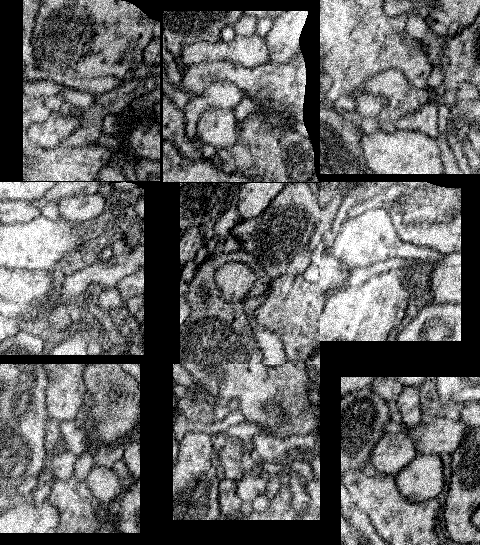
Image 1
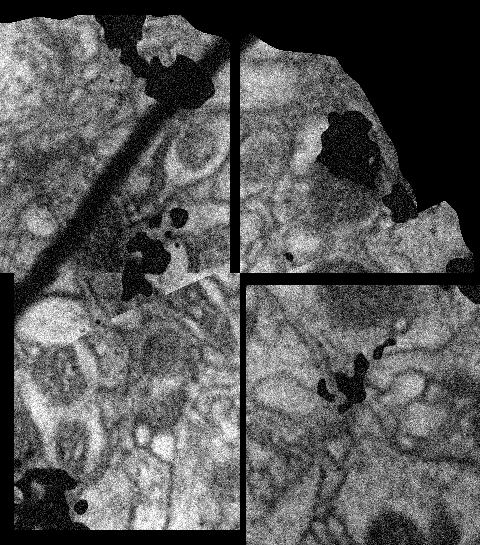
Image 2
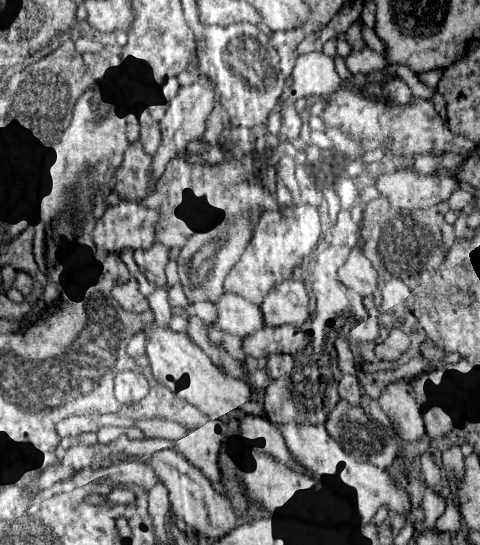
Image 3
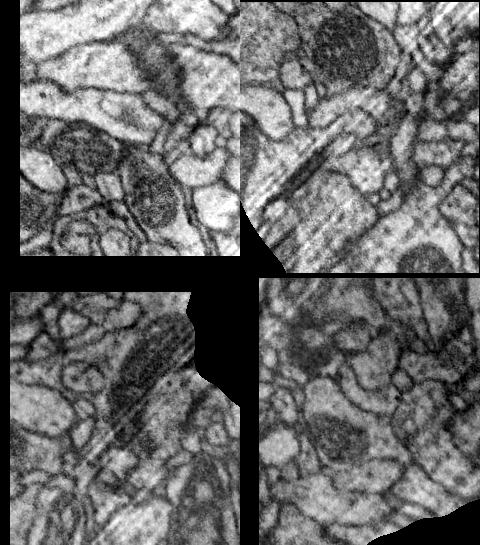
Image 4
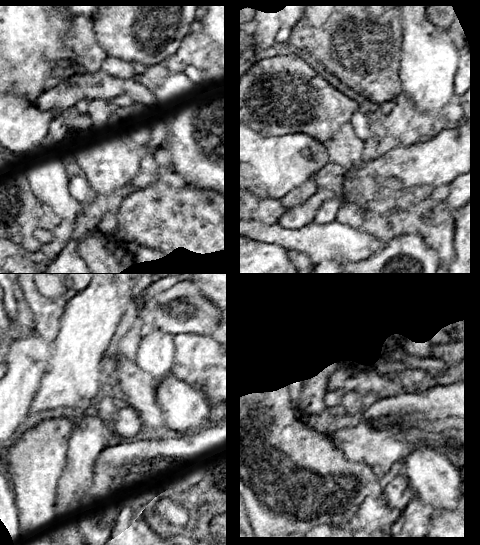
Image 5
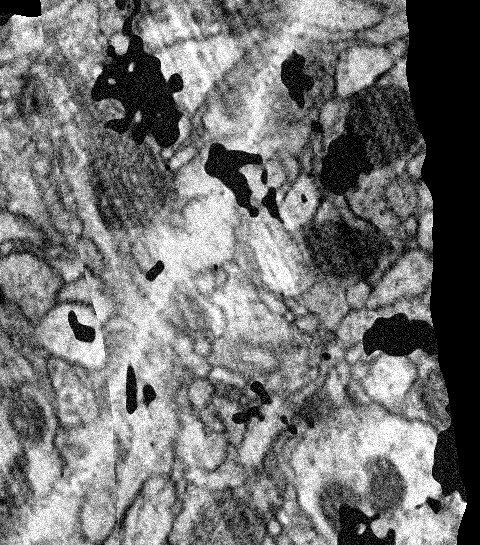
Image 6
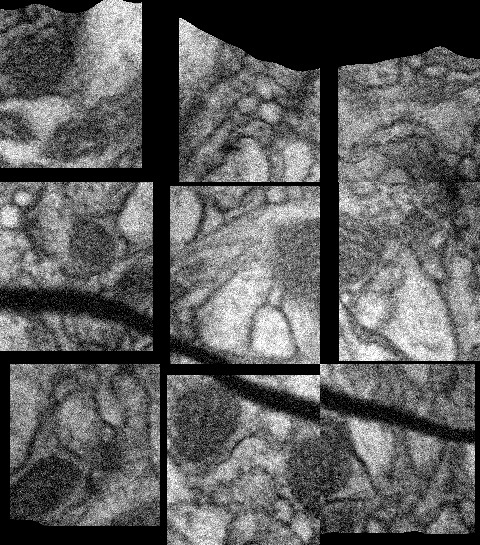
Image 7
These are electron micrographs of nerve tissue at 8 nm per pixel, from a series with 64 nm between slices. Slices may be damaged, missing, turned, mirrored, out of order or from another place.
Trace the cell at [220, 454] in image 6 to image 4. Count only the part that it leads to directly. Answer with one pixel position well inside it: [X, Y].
[344, 438]

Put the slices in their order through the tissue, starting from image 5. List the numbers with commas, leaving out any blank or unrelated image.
5, 3, 4, 1, 2, 7, 6

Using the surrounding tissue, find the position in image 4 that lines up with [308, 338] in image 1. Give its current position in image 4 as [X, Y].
[247, 62]

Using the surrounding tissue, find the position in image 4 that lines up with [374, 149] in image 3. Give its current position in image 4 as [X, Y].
[410, 127]

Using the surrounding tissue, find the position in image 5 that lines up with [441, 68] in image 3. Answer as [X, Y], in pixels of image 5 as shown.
[174, 172]

